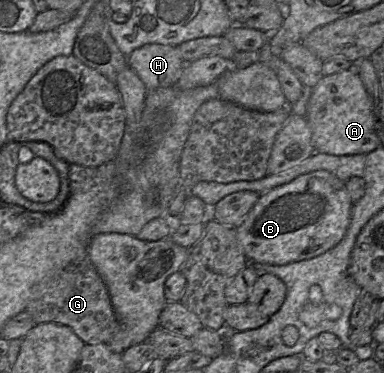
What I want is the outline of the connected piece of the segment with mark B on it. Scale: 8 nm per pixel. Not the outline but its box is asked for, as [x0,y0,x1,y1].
[236,170,353,265]

